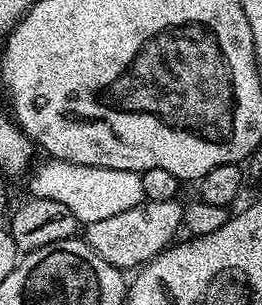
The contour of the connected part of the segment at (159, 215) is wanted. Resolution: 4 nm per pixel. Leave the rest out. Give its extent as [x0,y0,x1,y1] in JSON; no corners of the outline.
[82,199,186,271]

